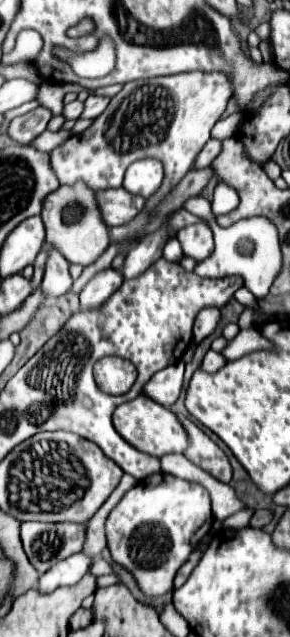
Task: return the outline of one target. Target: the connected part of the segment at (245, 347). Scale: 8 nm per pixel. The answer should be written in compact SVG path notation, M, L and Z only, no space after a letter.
M257 328L241 329L237 333L237 337L233 337L227 347L221 351L221 355L229 361L229 359L237 359L237 357L243 357L243 353L249 353L249 351L255 351L255 349L273 349L273 343L263 339L259 335Z

